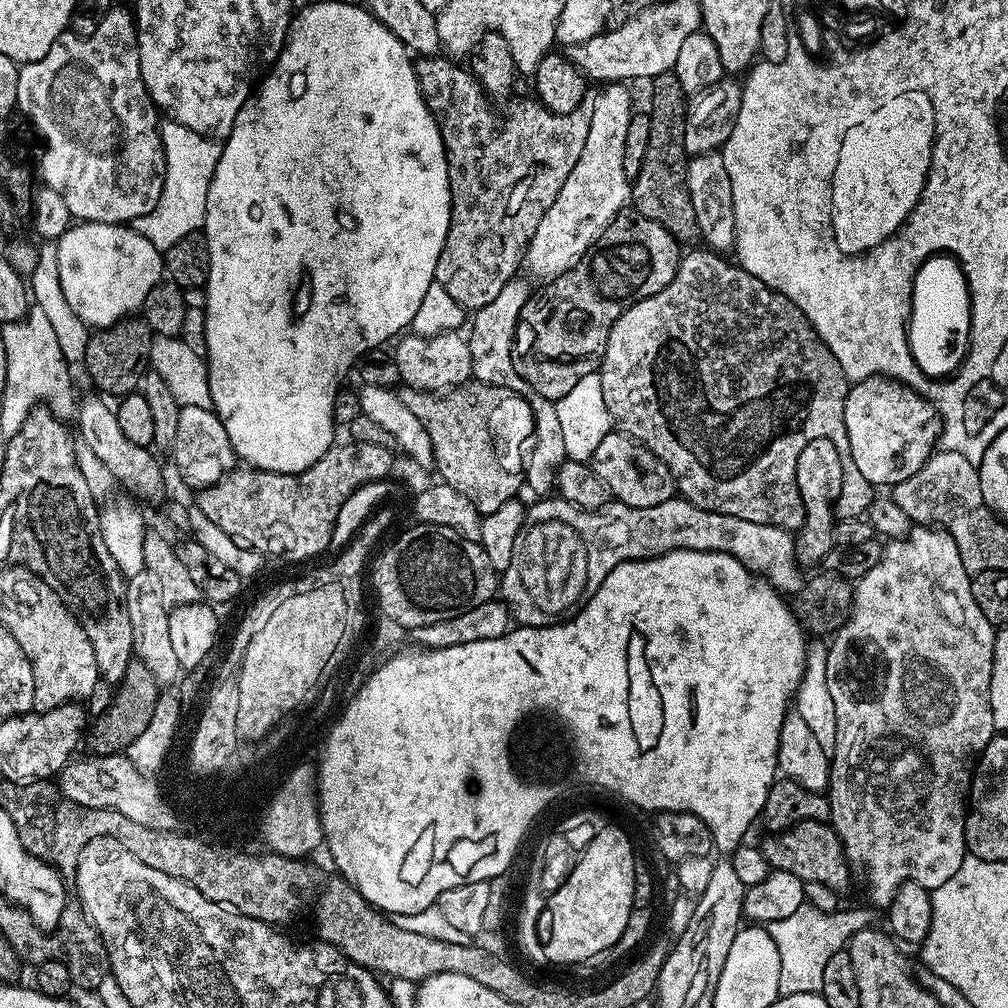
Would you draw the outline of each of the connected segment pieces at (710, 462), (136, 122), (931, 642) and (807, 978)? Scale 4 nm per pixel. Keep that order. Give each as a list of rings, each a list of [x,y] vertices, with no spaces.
[[[704,246],[699,247],[693,252],[685,251],[681,255],[678,270],[665,288],[627,308],[610,330],[606,354],[598,371],[602,382],[602,402],[606,402],[613,429],[625,432],[639,444],[645,444],[650,451],[656,453],[657,458],[676,479],[677,493],[694,506],[734,518],[746,518],[746,522],[769,524],[789,530],[799,530],[806,519],[804,503],[796,485],[798,454],[802,454],[802,446],[806,446],[806,442],[814,442],[814,438],[830,438],[830,442],[838,446],[838,454],[842,458],[842,494],[836,503],[835,515],[839,518],[864,516],[871,506],[874,486],[869,480],[862,478],[862,473],[859,472],[858,466],[854,466],[854,458],[850,454],[850,438],[846,434],[844,421],[850,377],[844,373],[844,367],[838,362],[835,352],[828,349],[827,344],[822,342],[819,331],[808,321],[804,312],[798,310],[798,306],[790,302],[788,296],[783,296],[779,288],[766,286],[762,278],[754,278],[754,274],[740,267],[739,263],[727,264],[721,253]]]
[[[114,6],[100,20],[100,25],[94,31],[87,34],[77,34],[71,30],[65,31],[46,50],[46,58],[38,58],[38,62],[30,62],[23,65],[18,71],[18,98],[16,108],[24,111],[32,119],[34,127],[40,131],[40,136],[44,139],[44,144],[48,149],[44,152],[44,157],[38,160],[38,176],[50,190],[58,190],[62,194],[62,199],[66,202],[66,207],[70,210],[73,218],[80,222],[102,222],[103,224],[128,224],[142,214],[150,214],[154,206],[158,206],[158,198],[162,194],[164,185],[164,151],[160,148],[160,129],[158,127],[158,109],[148,97],[146,86],[142,82],[142,70],[140,69],[140,51],[138,50],[138,38],[136,37],[136,21],[133,13],[128,12],[120,6]]]
[[[916,526],[903,538],[892,538],[887,543],[883,545],[878,566],[855,581],[852,614],[831,637],[826,658],[826,687],[834,701],[836,715],[836,743],[830,752],[830,775],[826,789],[828,804],[832,808],[830,823],[842,842],[849,865],[855,871],[857,868],[864,872],[864,884],[868,887],[867,903],[876,910],[887,909],[892,902],[892,895],[909,878],[932,876],[931,887],[937,888],[953,876],[958,866],[962,866],[962,858],[966,855],[964,822],[966,801],[970,796],[970,773],[974,768],[974,758],[979,757],[996,732],[990,706],[990,678],[997,629],[986,618],[986,614],[978,610],[978,602],[974,602],[972,576],[966,566],[962,566],[954,538],[935,526]]]
[[[811,906],[794,910],[790,918],[778,918],[778,922],[767,925],[768,933],[774,938],[774,946],[778,946],[780,973],[778,974],[778,990],[780,996],[793,996],[822,990],[822,974],[826,971],[826,962],[834,958],[834,954],[847,949],[848,942],[855,932],[873,923],[873,909],[868,906],[856,908],[853,912],[837,910],[823,912]]]

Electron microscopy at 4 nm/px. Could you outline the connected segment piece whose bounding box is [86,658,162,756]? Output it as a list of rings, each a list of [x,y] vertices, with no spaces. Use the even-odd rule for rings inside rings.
[[[132,659],[126,666],[126,674],[121,678],[116,692],[112,696],[112,701],[104,708],[104,713],[97,718],[96,721],[91,721],[90,727],[86,732],[86,744],[89,744],[91,755],[94,756],[119,756],[127,753],[130,742],[134,742],[134,738],[139,738],[146,731],[146,725],[149,724],[151,716],[154,714],[154,706],[158,706],[158,698],[162,691],[161,685],[157,684],[156,679],[148,673],[146,666],[142,661]]]

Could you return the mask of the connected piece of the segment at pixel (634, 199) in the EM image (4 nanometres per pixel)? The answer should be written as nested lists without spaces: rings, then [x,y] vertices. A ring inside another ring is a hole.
[[[675,71],[663,72],[651,77],[650,84],[652,84],[652,109],[647,113],[650,118],[650,138],[642,144],[644,157],[641,158],[640,169],[634,172],[634,179],[630,184],[630,200],[633,205],[636,203],[635,211],[639,215],[658,222],[658,226],[665,228],[671,236],[676,237],[677,241],[685,242],[684,240],[697,235],[694,202],[690,202],[690,190],[686,182],[690,157],[684,149],[684,131],[689,101],[678,82]]]

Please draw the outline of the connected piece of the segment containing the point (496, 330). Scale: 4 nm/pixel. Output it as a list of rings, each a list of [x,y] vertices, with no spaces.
[[[514,278],[502,286],[498,298],[494,302],[486,302],[486,306],[475,309],[472,320],[472,329],[466,332],[466,339],[470,346],[470,362],[472,363],[473,377],[481,384],[492,384],[505,393],[513,392],[521,396],[528,403],[532,411],[530,417],[534,425],[534,439],[532,444],[532,457],[528,460],[528,480],[526,476],[526,488],[540,498],[547,497],[556,487],[556,469],[564,463],[564,443],[562,442],[562,426],[558,426],[558,410],[553,401],[542,398],[526,378],[518,374],[518,370],[512,361],[512,344],[516,340],[516,324],[520,320],[522,306],[526,306],[530,295],[527,279]]]

